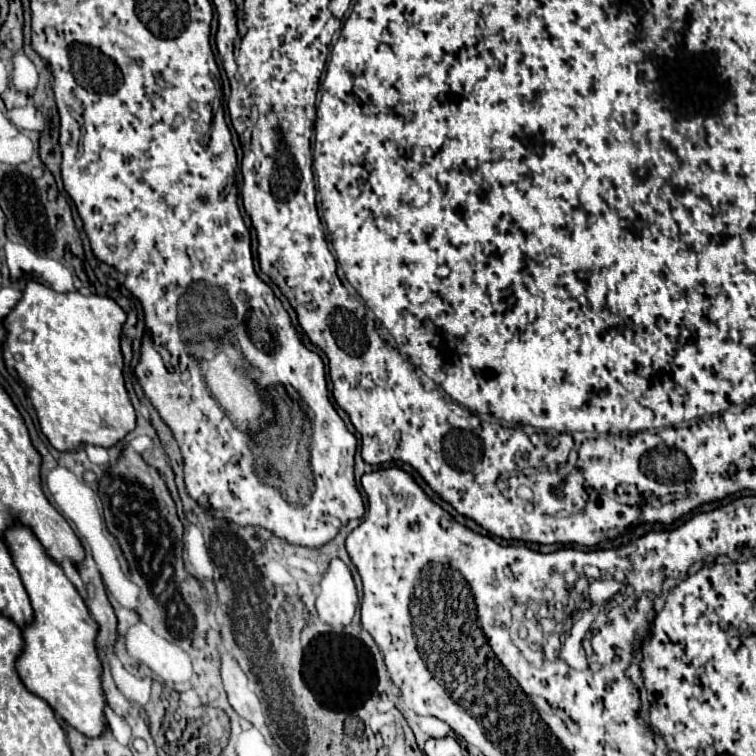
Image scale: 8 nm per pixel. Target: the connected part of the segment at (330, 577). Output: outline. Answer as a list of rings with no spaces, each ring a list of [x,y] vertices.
[[[334,559],[320,583],[316,611],[320,619],[336,629],[350,625],[358,607],[358,593],[350,569],[342,559]]]

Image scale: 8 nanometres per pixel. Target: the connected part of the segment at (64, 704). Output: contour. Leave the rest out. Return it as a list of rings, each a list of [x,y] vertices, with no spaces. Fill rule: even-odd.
[[[12,527],[6,533],[6,543],[34,609],[34,623],[22,631],[24,651],[16,661],[22,683],[82,735],[104,735],[104,727],[108,727],[104,715],[108,699],[102,687],[96,621],[92,619],[76,587],[66,579],[62,567],[46,555],[44,547],[28,527]]]

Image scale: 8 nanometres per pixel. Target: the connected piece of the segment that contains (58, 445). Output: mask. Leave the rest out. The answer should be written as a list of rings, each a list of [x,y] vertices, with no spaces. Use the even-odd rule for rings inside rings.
[[[30,281],[26,285],[22,299],[4,319],[4,327],[8,331],[4,343],[6,359],[8,363],[14,363],[12,367],[18,371],[20,379],[24,381],[28,397],[32,399],[32,405],[38,413],[42,433],[48,437],[54,449],[62,453],[76,451],[84,445],[96,445],[108,449],[118,441],[122,441],[130,431],[134,431],[136,413],[128,397],[122,375],[124,357],[120,351],[120,339],[122,339],[124,323],[126,323],[126,313],[110,297],[100,297],[100,295],[84,297],[78,291],[58,293],[36,281]],[[24,331],[34,333],[32,341],[24,343],[20,339]]]

